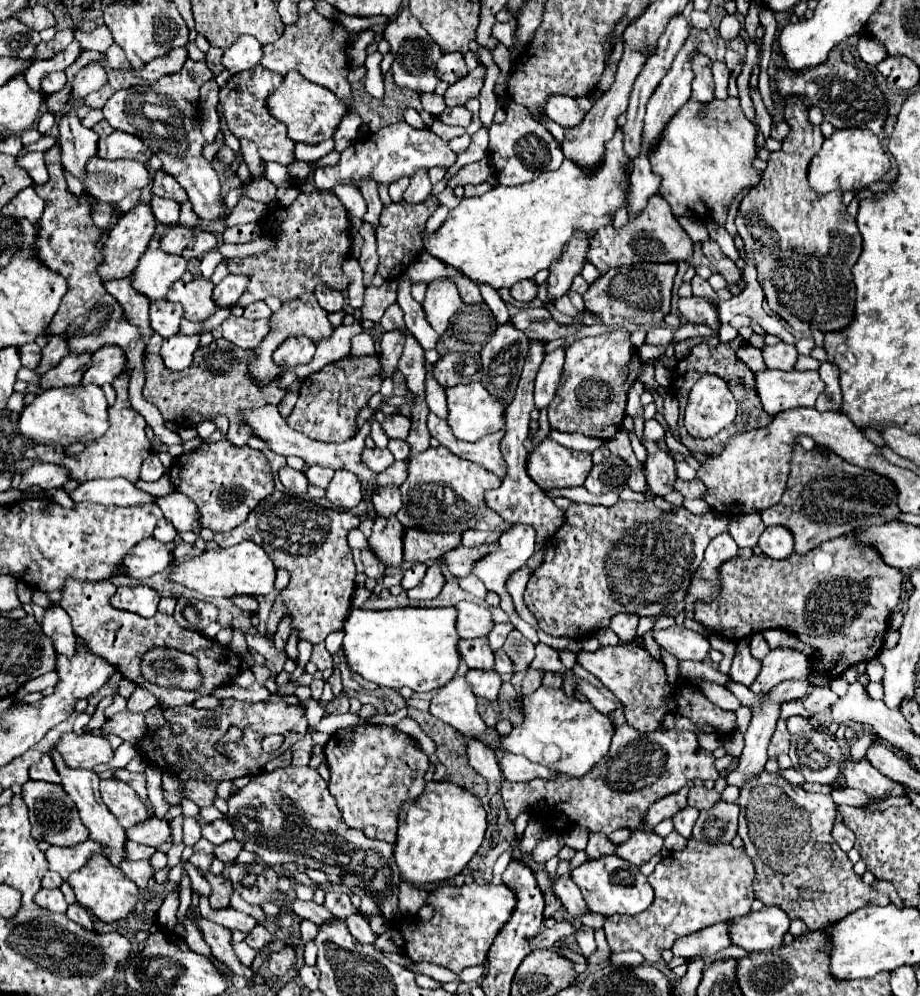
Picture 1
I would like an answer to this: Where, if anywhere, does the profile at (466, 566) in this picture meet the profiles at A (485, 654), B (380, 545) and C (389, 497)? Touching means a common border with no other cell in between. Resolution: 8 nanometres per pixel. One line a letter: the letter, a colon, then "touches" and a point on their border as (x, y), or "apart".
A: apart
B: apart
C: apart

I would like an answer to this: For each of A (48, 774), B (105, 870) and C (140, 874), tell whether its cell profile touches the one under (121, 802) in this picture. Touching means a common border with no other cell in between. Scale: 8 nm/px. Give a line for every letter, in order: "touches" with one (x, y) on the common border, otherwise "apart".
A: apart
B: apart
C: apart

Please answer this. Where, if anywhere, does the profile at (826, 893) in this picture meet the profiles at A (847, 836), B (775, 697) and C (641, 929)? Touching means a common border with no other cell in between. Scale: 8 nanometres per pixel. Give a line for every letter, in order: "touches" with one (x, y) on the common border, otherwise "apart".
A: touches (835, 839)
B: touches (753, 779)
C: touches (754, 871)

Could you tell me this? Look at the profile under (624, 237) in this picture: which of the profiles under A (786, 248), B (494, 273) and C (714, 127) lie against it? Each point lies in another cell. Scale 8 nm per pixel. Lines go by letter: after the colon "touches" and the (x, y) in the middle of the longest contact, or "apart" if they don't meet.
A: apart
B: touches (599, 229)
C: touches (668, 203)

